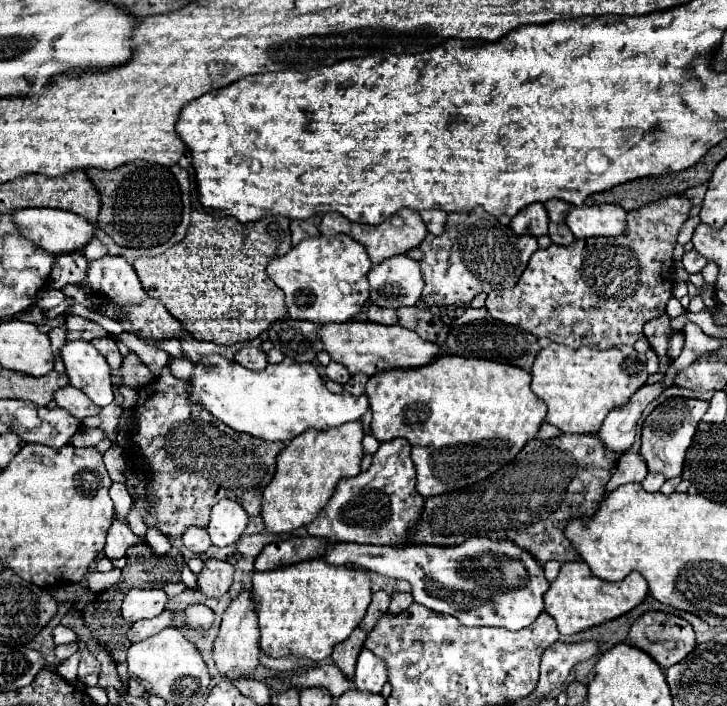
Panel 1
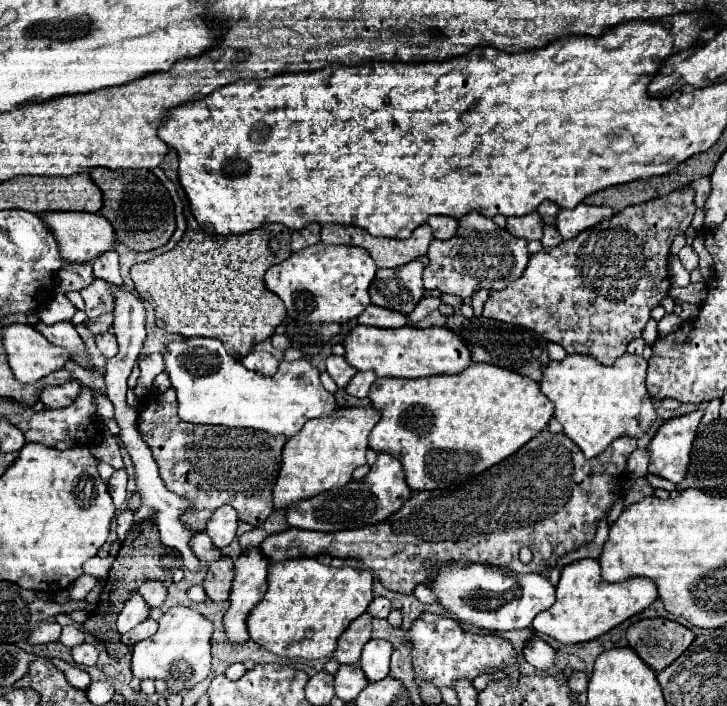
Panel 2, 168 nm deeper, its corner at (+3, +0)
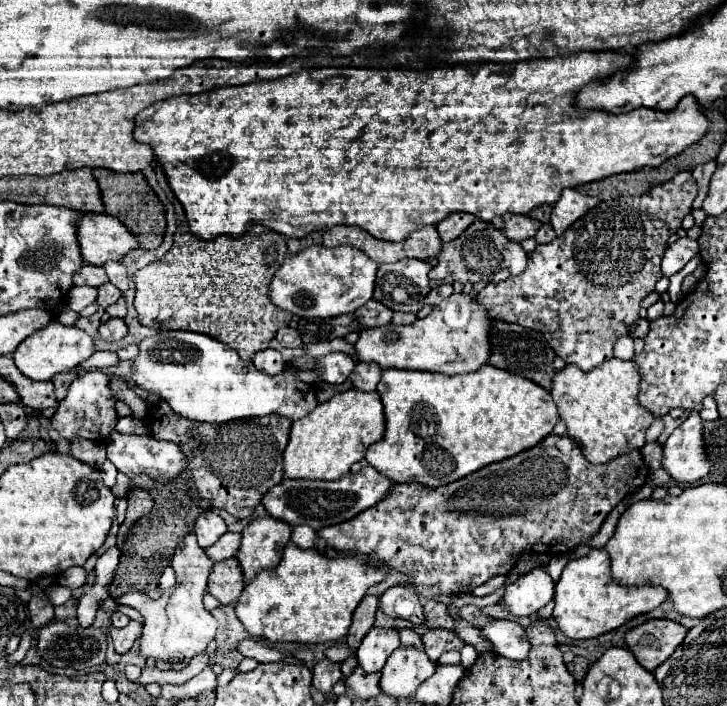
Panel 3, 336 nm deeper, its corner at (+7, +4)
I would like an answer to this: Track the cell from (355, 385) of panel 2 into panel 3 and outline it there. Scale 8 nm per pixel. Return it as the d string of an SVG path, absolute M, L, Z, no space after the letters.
M358 361L354 371L350 373L350 381L360 391L366 391L366 393L368 391L376 391L376 385L380 381L380 373L382 373L382 369L376 363Z

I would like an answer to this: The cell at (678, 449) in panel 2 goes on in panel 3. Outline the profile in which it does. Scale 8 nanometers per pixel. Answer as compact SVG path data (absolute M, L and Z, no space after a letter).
M692 411L662 447L662 467L678 483L694 483L708 475L710 461L704 453L702 419Z

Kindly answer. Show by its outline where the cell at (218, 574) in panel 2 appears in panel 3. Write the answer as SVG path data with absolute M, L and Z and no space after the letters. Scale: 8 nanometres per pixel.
M232 557L214 563L212 573L208 577L208 593L216 597L222 605L230 605L240 597L242 591L244 591L244 575L238 561Z

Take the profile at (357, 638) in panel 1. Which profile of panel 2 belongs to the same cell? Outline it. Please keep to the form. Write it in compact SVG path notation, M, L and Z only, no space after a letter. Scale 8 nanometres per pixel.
M362 613L352 625L346 629L344 637L340 637L340 645L334 651L334 659L346 665L354 665L360 661L360 653L364 643L370 639L372 633L372 615Z

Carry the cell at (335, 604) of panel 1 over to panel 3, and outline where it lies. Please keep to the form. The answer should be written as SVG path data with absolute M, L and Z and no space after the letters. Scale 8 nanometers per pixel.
M290 541L284 547L278 567L258 573L258 577L246 585L236 601L236 617L250 635L272 643L336 643L348 633L352 613L368 587L382 579L384 573L372 569L360 557L342 555L328 559L314 549L304 551Z

